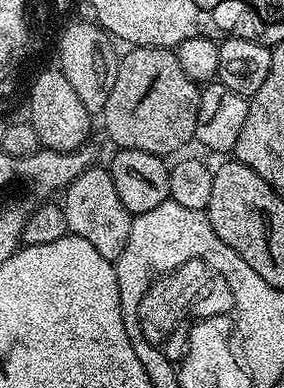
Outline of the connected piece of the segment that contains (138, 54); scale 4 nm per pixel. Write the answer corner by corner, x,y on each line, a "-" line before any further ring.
131,47
126,51
127,54
119,57
117,80
113,82
113,91
109,91
109,99
101,114
103,129
107,132
108,139
115,144
116,150
149,151
161,158
170,158
170,153
192,144
197,127
200,86
193,79
189,79
185,71
181,71
181,63
170,48

